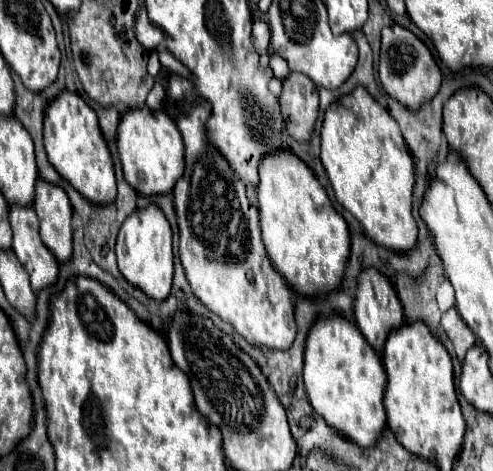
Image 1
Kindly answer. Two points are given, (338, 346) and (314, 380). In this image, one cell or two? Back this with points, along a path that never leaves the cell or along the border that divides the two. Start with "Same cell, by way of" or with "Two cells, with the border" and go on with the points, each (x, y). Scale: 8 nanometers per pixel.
Same cell, by way of (326, 365)

